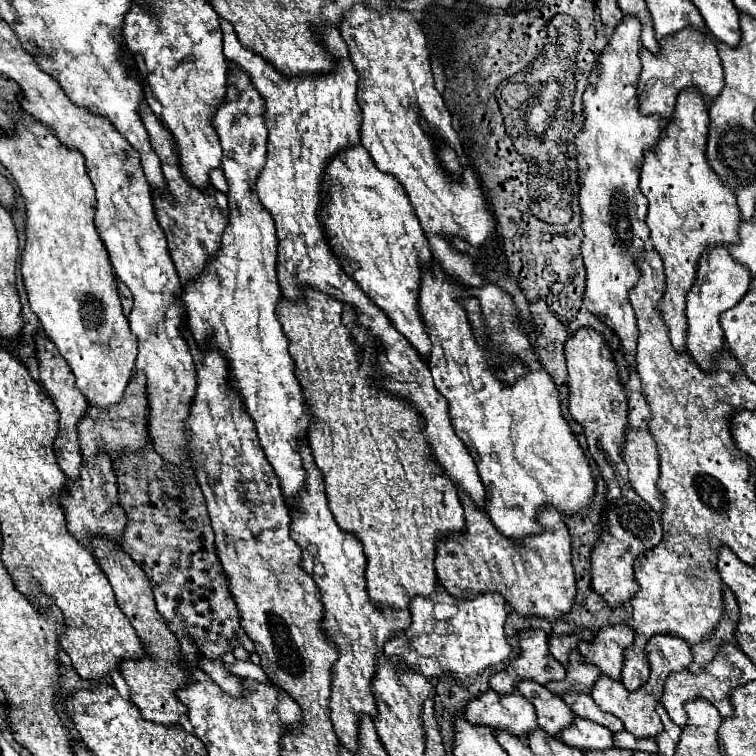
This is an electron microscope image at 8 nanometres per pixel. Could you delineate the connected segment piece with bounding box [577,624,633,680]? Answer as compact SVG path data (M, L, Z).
M627 624L599 628L591 642L579 640L579 652L613 680L621 678L623 650L633 644L633 630Z

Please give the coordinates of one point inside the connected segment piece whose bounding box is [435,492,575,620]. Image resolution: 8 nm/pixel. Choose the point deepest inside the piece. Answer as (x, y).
(536, 577)

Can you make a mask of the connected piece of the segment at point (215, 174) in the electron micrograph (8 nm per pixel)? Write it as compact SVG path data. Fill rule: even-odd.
M215 168L215 170L209 174L209 182L211 182L217 190L221 190L221 192L225 192L225 194L229 192L229 186L227 186L227 180L225 180L221 168Z

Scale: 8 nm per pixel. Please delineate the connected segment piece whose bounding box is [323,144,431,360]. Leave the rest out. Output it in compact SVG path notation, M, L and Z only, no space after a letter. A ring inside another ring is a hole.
M361 144L335 154L331 164L327 164L323 180L323 192L327 192L327 196L323 196L323 230L327 232L331 252L339 256L343 272L359 284L427 360L431 342L417 314L417 296L421 280L419 264L431 260L431 250L403 186L395 176L383 174Z

